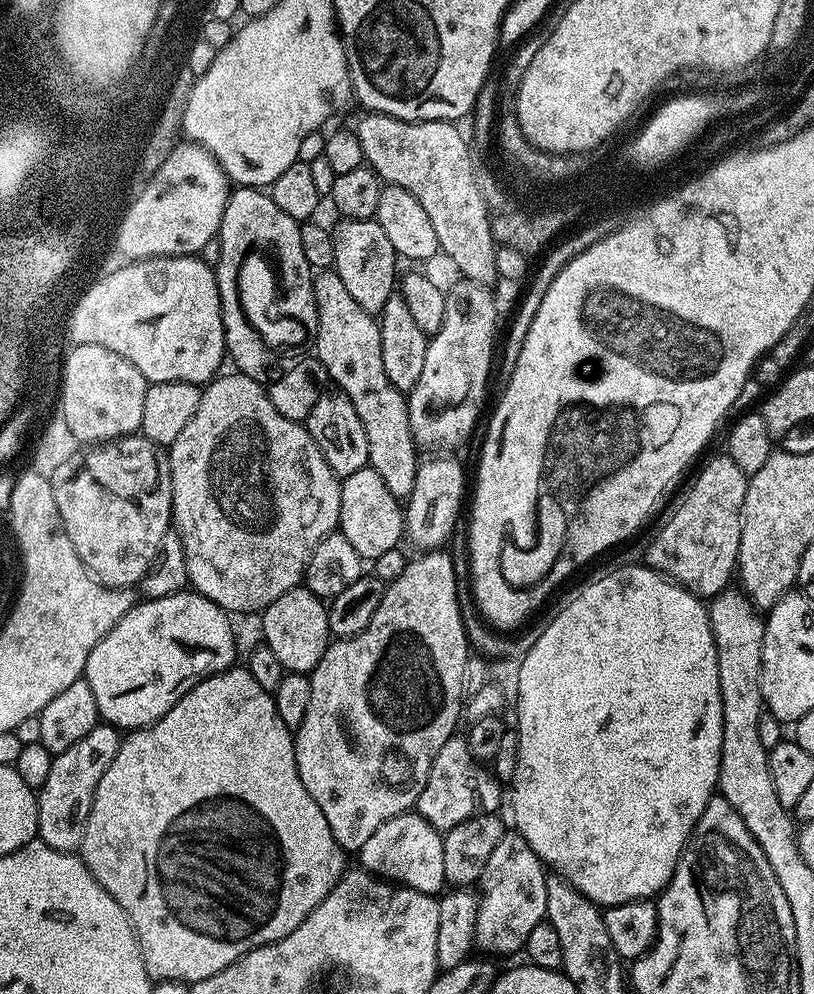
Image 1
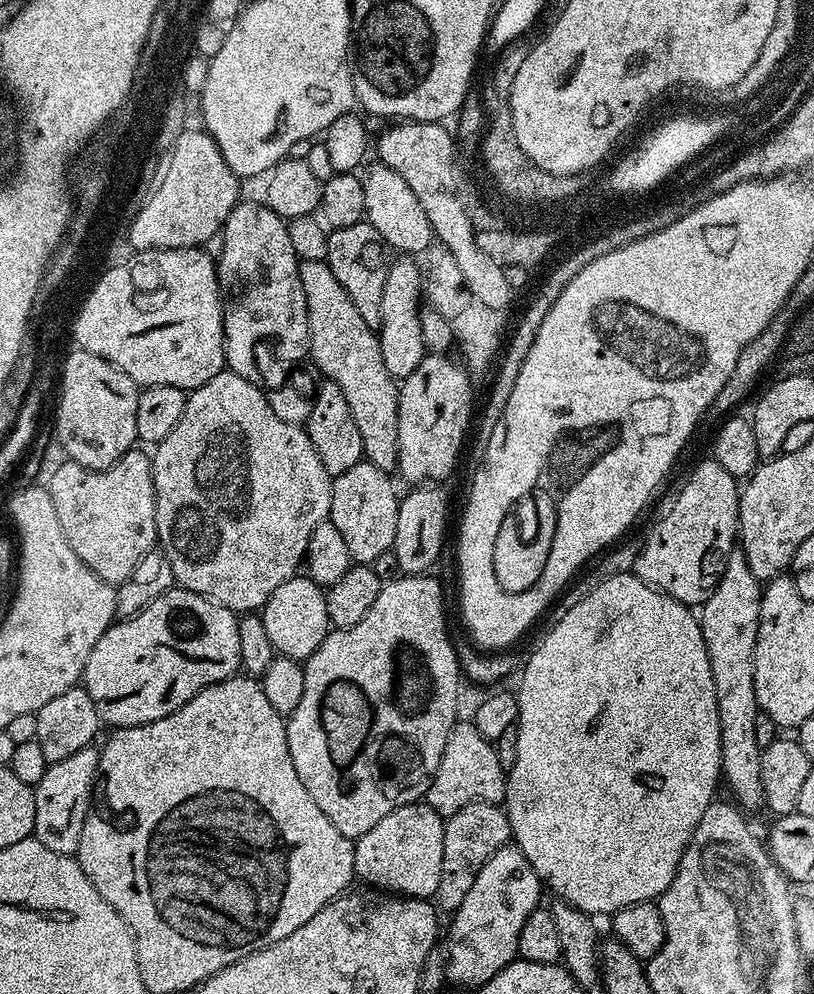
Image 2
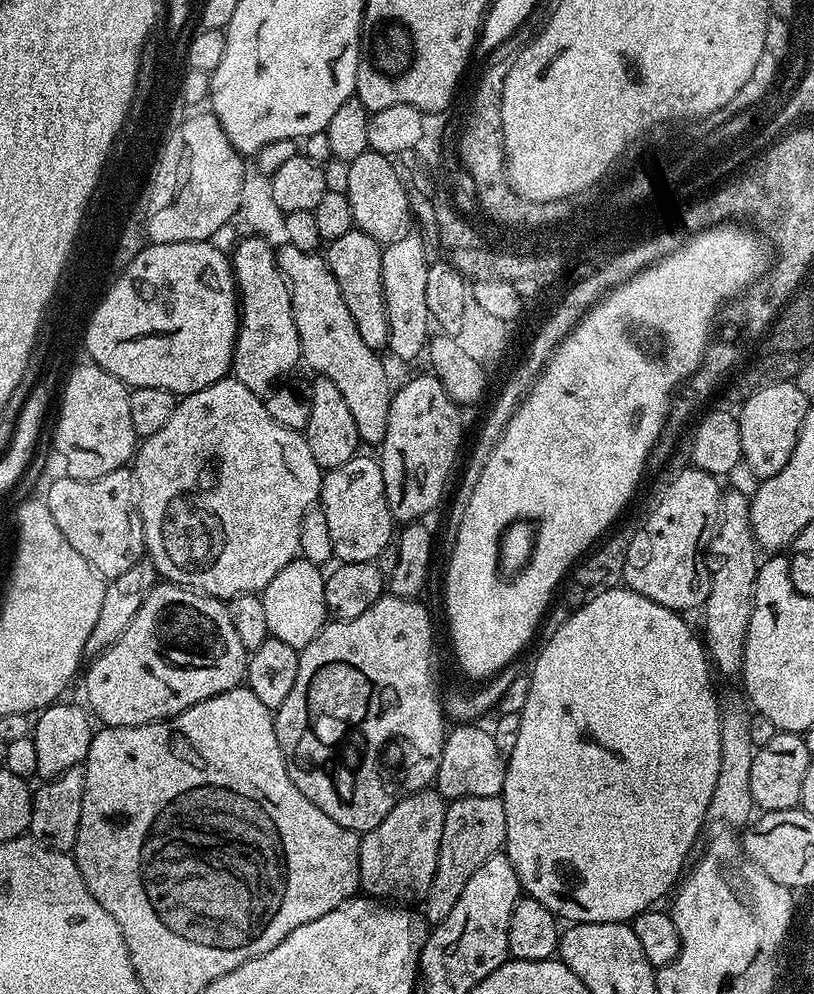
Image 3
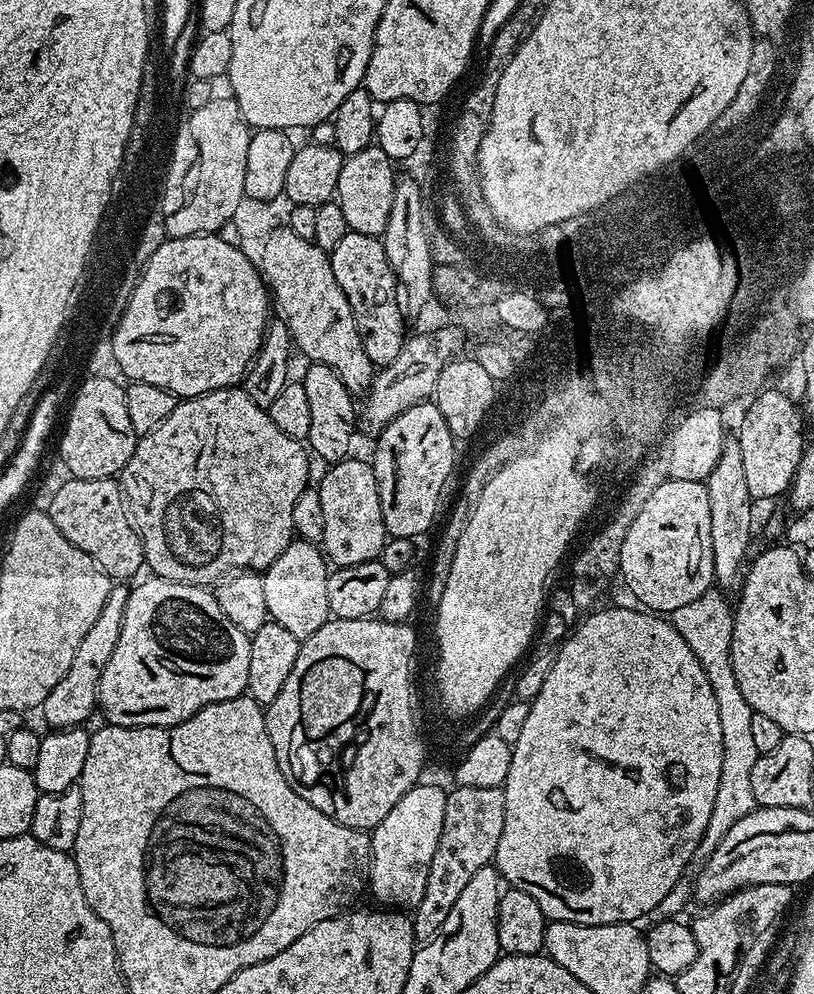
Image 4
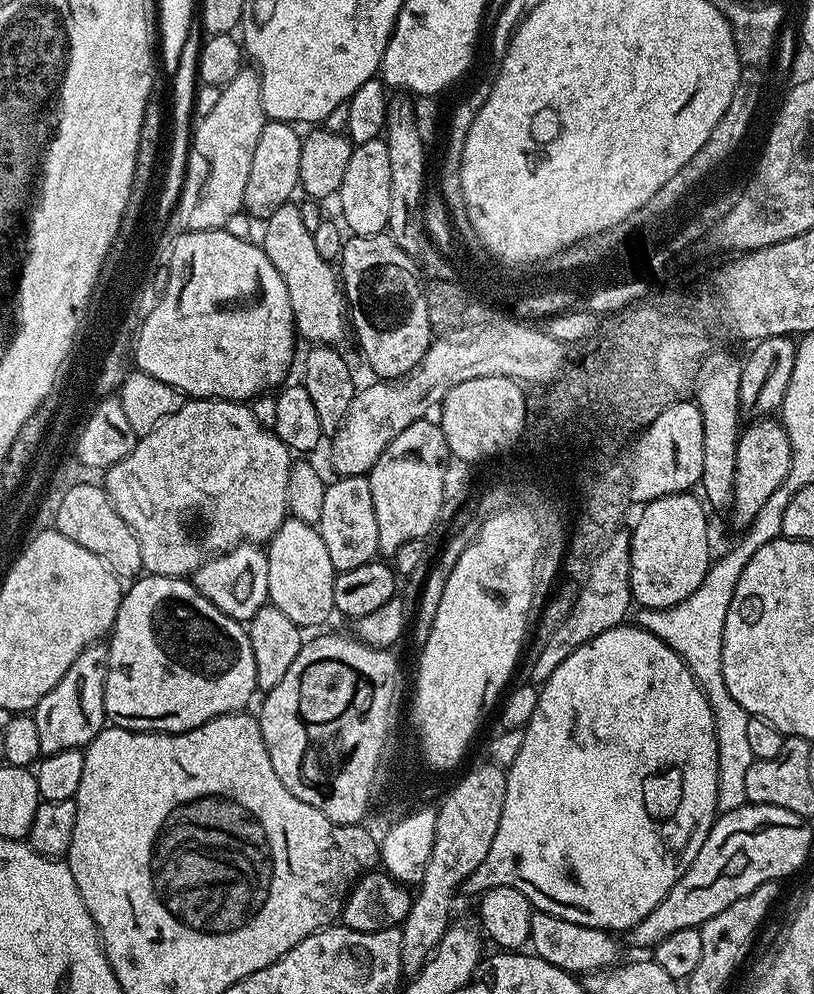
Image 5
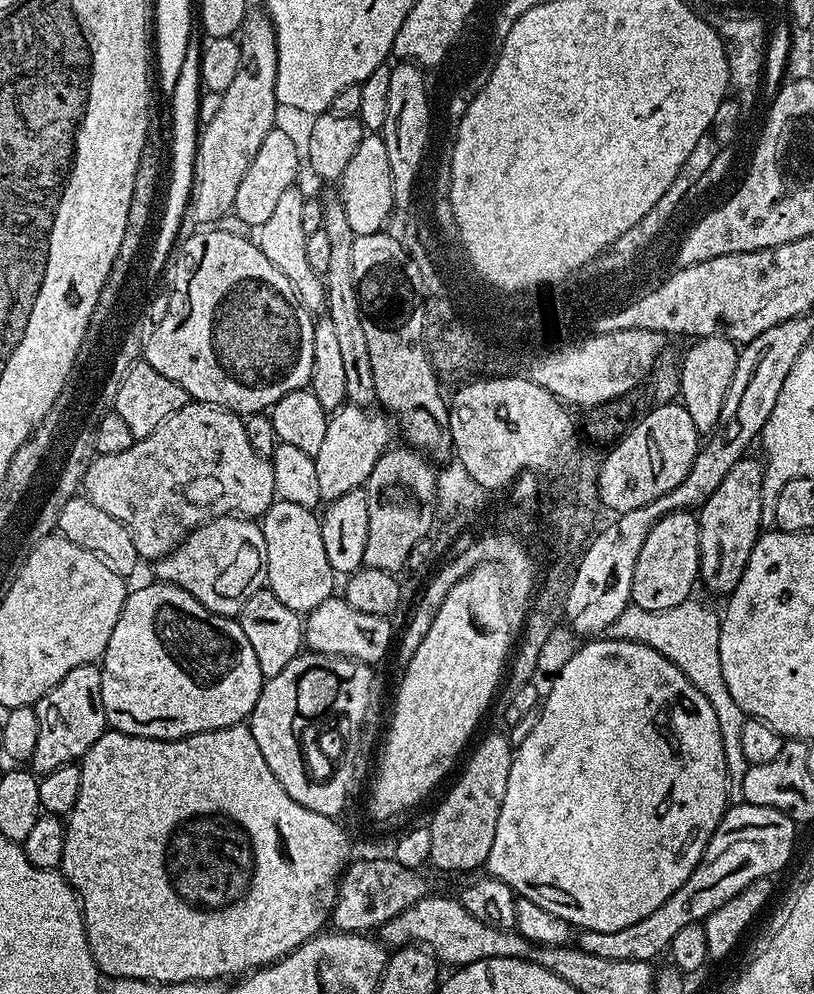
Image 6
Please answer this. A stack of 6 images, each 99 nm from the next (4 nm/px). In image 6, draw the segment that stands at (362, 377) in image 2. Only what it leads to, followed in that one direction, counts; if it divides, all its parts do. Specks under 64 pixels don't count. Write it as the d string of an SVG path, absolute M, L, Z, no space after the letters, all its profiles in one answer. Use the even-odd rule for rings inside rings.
M293 186L279 196L279 201L271 217L258 227L258 243L262 254L290 278L290 286L294 286L296 297L302 302L302 306L308 312L320 314L325 311L326 290L324 278L321 273L315 272L310 266L310 258L306 258L306 230L302 227L302 202L306 199L305 193L299 192L299 187Z

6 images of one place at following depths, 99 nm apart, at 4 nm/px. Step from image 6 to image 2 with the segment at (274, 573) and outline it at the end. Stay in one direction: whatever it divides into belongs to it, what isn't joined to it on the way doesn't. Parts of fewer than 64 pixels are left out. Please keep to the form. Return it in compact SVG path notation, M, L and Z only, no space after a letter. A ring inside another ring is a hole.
M294 575L282 582L282 586L274 590L274 594L270 594L270 598L264 603L262 615L266 634L270 634L270 642L277 653L303 662L310 654L314 654L316 646L322 643L329 627L325 589L308 579L307 575Z

